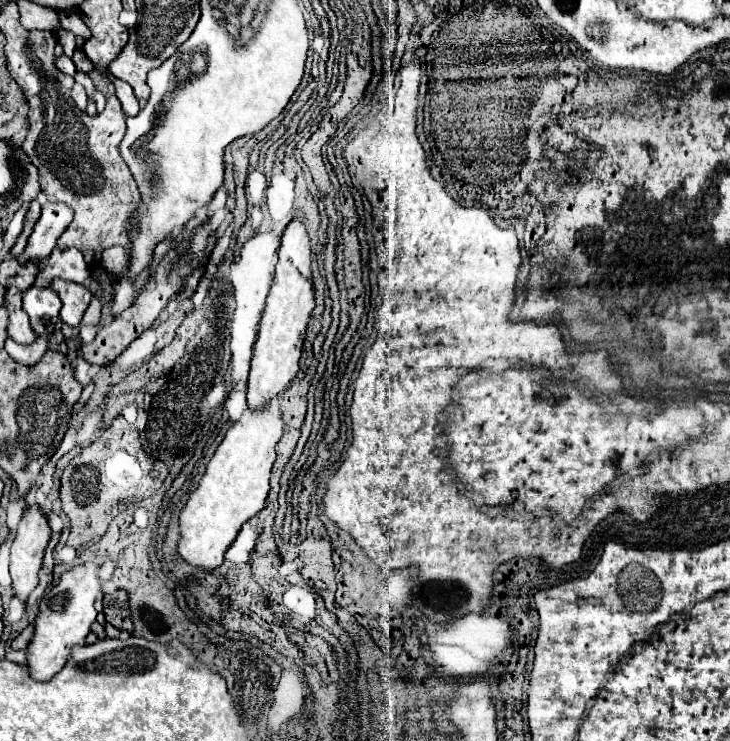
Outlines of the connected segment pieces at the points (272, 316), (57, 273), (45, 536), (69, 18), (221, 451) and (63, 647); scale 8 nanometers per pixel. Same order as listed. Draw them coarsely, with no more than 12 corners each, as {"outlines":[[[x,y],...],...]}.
{"outlines":[[[302,221],[282,233],[248,377],[262,409],[298,373],[314,309]],[[54,249],[34,285],[56,277],[84,283],[90,277],[80,251]],[[26,507],[12,541],[10,575],[22,601],[38,585],[50,527]],[[58,11],[60,25],[76,37],[90,39],[86,23],[76,11]],[[278,401],[246,409],[178,515],[178,553],[220,567],[270,491]],[[96,563],[46,589],[26,647],[34,681],[50,681],[84,645],[102,595]]]}

